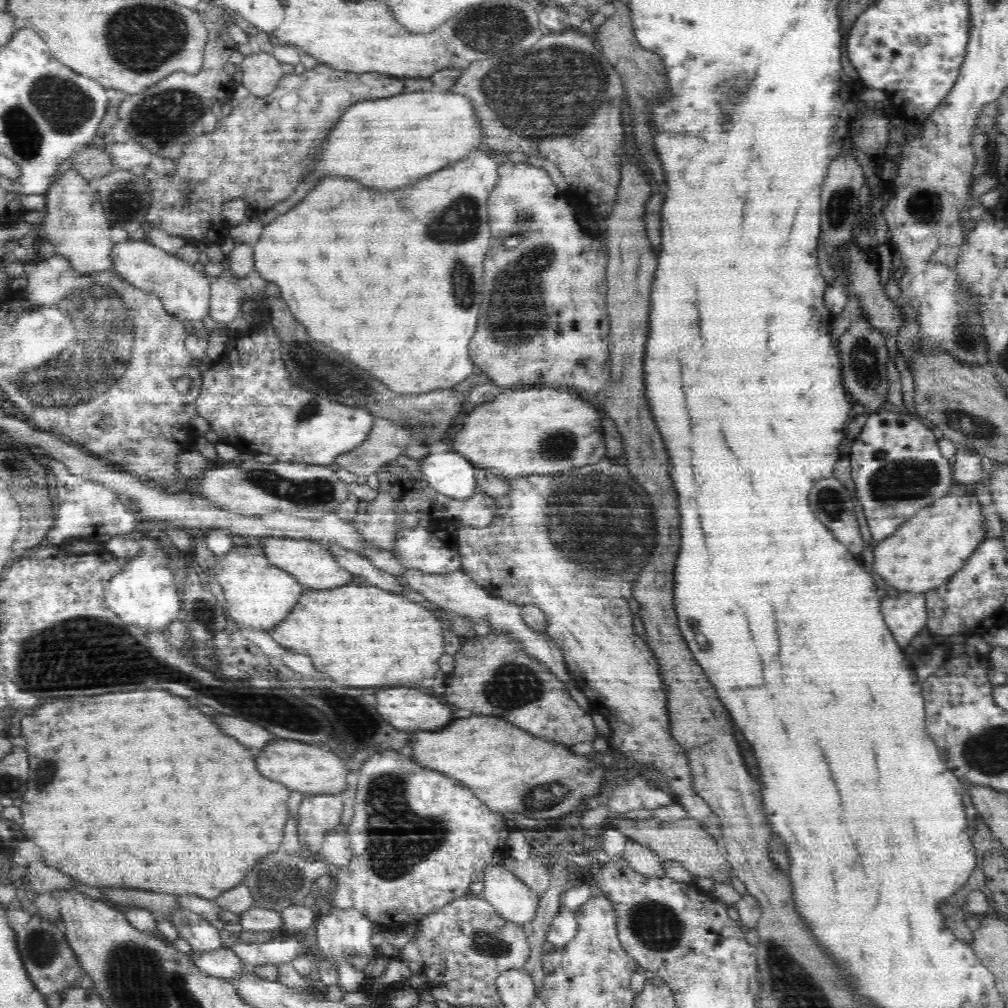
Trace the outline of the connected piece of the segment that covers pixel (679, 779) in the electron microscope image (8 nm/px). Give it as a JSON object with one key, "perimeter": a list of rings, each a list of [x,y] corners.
{"perimeter":[[[606,455],[586,467],[556,475],[522,475],[508,478],[507,482],[510,492],[494,499],[498,510],[492,524],[472,528],[457,523],[455,538],[459,560],[462,561],[460,570],[491,596],[520,607],[535,605],[546,614],[546,635],[562,651],[572,680],[588,698],[590,712],[603,714],[609,722],[612,730],[610,749],[627,754],[628,760],[657,772],[668,783],[675,802],[684,808],[686,817],[700,821],[706,832],[722,841],[719,818],[708,803],[691,790],[691,770],[686,751],[670,734],[670,717],[659,664],[651,648],[636,635],[632,625],[633,613],[628,599],[633,597],[634,584],[652,557],[658,534],[650,495],[621,460],[616,461]]]}

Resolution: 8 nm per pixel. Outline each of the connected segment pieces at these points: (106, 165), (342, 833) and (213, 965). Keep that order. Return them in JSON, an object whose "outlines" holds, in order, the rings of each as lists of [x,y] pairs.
{"outlines":[[[[86,146],[86,150],[82,150],[82,148],[78,150],[78,154],[72,153],[64,165],[74,167],[89,180],[101,179],[115,168],[107,149],[105,151],[96,148],[90,150],[88,146]]],[[[342,822],[322,841],[320,858],[328,863],[332,873],[340,867],[346,866],[353,857],[350,841],[348,841],[348,825]]],[[[223,948],[204,953],[191,952],[190,956],[201,972],[230,982],[238,979],[245,972],[245,968],[249,968],[232,949]]]]}

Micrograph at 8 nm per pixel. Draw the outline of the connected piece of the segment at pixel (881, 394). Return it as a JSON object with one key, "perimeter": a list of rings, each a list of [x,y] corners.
{"perimeter":[[[864,317],[850,325],[838,340],[838,354],[842,360],[842,383],[852,398],[852,403],[863,404],[869,412],[880,410],[887,403],[888,377],[886,377],[886,362],[892,359],[892,349],[885,335],[870,326]]]}

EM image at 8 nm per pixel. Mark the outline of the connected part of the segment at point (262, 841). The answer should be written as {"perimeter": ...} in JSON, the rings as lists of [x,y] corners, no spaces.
{"perimeter":[[[132,690],[132,692],[114,692],[114,694],[94,696],[94,698],[88,698],[86,702],[60,700],[60,702],[56,702],[56,704],[44,704],[44,706],[40,706],[32,716],[26,715],[22,718],[22,722],[20,723],[22,726],[22,734],[19,743],[26,746],[24,750],[27,753],[28,758],[30,758],[28,790],[26,790],[24,798],[21,798],[24,802],[22,802],[19,807],[22,814],[22,818],[20,818],[19,822],[21,824],[23,838],[32,840],[32,842],[40,848],[43,855],[42,862],[46,866],[58,869],[60,872],[71,876],[71,879],[76,882],[85,884],[90,888],[137,888],[138,890],[149,890],[150,892],[167,892],[168,894],[173,895],[179,894],[179,896],[182,896],[182,894],[194,894],[202,898],[207,898],[208,900],[215,900],[222,894],[222,892],[226,892],[226,890],[230,890],[230,888],[240,885],[244,881],[244,878],[248,876],[248,872],[260,862],[262,857],[277,852],[280,849],[284,834],[284,826],[286,826],[286,822],[288,822],[289,815],[286,801],[292,790],[290,790],[284,783],[278,782],[276,779],[268,780],[268,777],[264,778],[264,775],[260,776],[261,773],[256,770],[256,764],[254,764],[254,758],[256,758],[258,750],[256,750],[256,748],[246,748],[246,746],[238,744],[236,740],[232,740],[232,738],[220,734],[220,730],[214,726],[212,718],[200,714],[196,708],[190,708],[190,706],[188,706],[188,700],[184,700],[184,698],[178,698],[178,696],[174,696],[174,694],[166,692],[166,690]]]}

